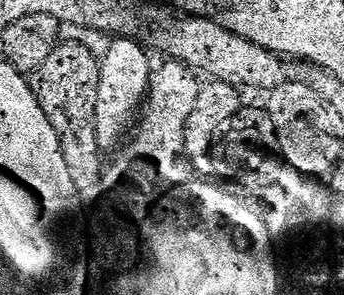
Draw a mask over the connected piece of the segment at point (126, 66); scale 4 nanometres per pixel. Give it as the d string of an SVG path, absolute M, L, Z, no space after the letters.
M118 37L110 42L109 50L105 54L102 52L99 57L101 63L99 99L95 103L95 123L97 124L95 135L102 151L113 148L116 150L122 144L121 136L124 135L125 128L129 124L130 126L134 124L148 94L151 72L150 54L142 42L131 37Z

